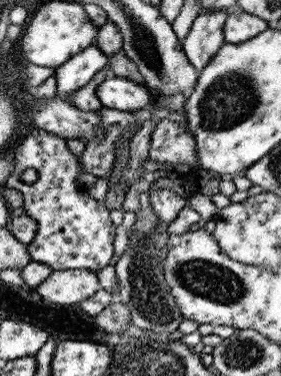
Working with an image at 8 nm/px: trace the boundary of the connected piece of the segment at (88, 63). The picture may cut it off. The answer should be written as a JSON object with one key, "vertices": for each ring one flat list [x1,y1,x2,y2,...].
{"vertices":[[90,44,55,68,53,76,56,97,66,100,72,92,84,87,94,73,107,65,108,57,95,44]]}

